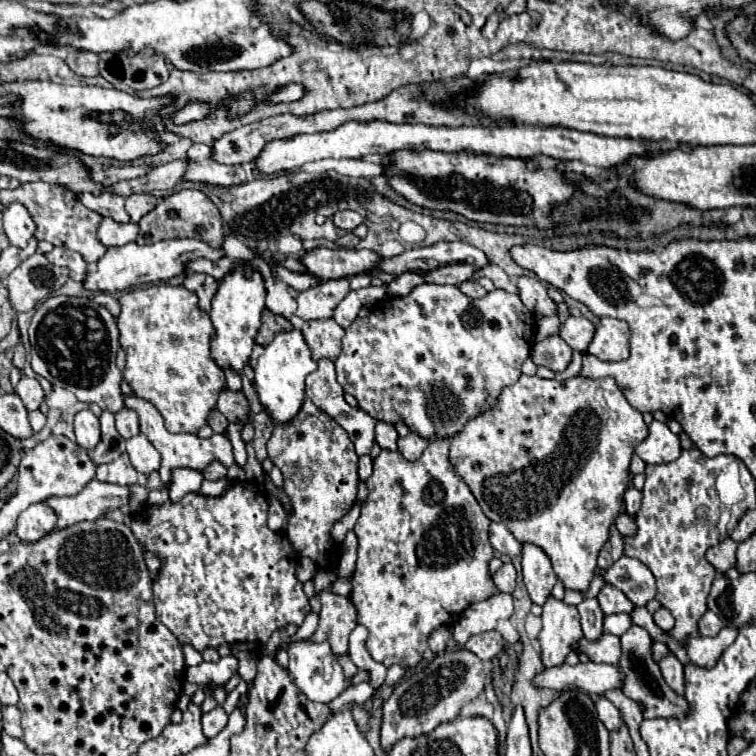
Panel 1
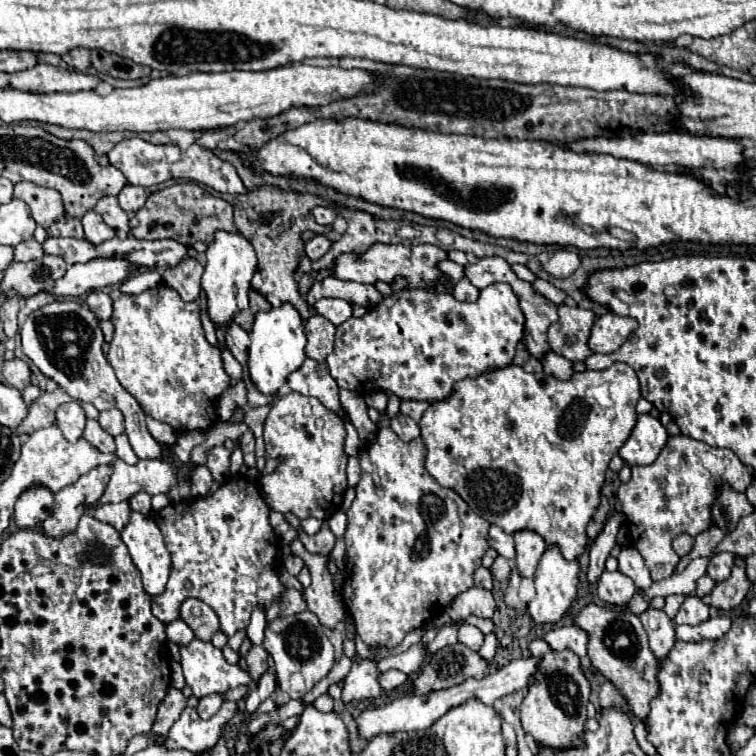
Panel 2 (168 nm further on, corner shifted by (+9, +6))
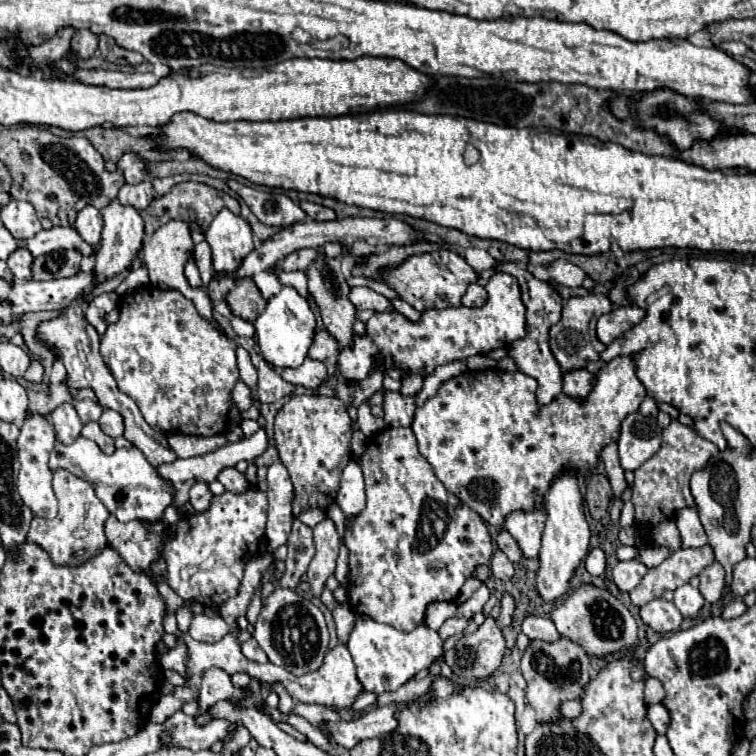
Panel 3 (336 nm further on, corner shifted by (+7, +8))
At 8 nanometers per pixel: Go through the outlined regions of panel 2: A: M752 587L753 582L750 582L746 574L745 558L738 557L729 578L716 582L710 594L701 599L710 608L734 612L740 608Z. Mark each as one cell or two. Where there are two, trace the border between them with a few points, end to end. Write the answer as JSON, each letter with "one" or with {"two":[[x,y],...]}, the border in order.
{"A":"one"}

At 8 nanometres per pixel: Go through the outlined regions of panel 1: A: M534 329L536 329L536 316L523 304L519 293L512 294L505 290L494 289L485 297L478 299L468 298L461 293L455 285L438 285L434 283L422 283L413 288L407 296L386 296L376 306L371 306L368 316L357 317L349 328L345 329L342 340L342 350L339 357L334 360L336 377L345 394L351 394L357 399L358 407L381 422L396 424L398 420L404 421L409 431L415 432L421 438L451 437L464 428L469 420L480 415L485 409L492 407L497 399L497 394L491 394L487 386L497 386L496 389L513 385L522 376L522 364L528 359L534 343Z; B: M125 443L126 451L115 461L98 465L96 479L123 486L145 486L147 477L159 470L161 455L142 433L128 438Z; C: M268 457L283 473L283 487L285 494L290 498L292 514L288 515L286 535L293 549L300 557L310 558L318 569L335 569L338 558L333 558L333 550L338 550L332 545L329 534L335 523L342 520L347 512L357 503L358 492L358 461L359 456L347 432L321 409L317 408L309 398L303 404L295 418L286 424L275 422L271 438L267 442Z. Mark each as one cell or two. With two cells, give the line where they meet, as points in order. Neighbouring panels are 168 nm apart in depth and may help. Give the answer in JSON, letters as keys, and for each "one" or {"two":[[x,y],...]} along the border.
{"A":"one","B":{"two":[[125,451],[130,463],[146,477]]},"C":"one"}

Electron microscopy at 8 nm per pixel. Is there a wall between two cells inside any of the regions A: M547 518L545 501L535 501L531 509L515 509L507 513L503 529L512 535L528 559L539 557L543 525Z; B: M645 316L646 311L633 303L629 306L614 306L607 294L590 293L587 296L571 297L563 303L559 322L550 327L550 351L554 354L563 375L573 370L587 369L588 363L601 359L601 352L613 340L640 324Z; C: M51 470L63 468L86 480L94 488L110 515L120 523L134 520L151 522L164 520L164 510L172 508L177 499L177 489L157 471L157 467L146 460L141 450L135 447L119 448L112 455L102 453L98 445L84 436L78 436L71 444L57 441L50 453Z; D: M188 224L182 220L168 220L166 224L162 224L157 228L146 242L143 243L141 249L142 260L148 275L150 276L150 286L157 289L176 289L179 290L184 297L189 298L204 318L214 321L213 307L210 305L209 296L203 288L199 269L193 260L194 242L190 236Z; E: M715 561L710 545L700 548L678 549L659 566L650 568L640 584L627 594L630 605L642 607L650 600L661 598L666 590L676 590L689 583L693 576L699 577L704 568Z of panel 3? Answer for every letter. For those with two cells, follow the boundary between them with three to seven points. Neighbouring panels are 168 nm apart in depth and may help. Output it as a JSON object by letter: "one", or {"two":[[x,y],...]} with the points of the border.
{"A":"one","B":{"two":[[614,306],[608,313],[601,315],[594,323],[596,336],[606,346]]},"C":"one","D":{"two":[[192,259],[185,264],[183,274],[192,287],[201,289]]},"E":"one"}

